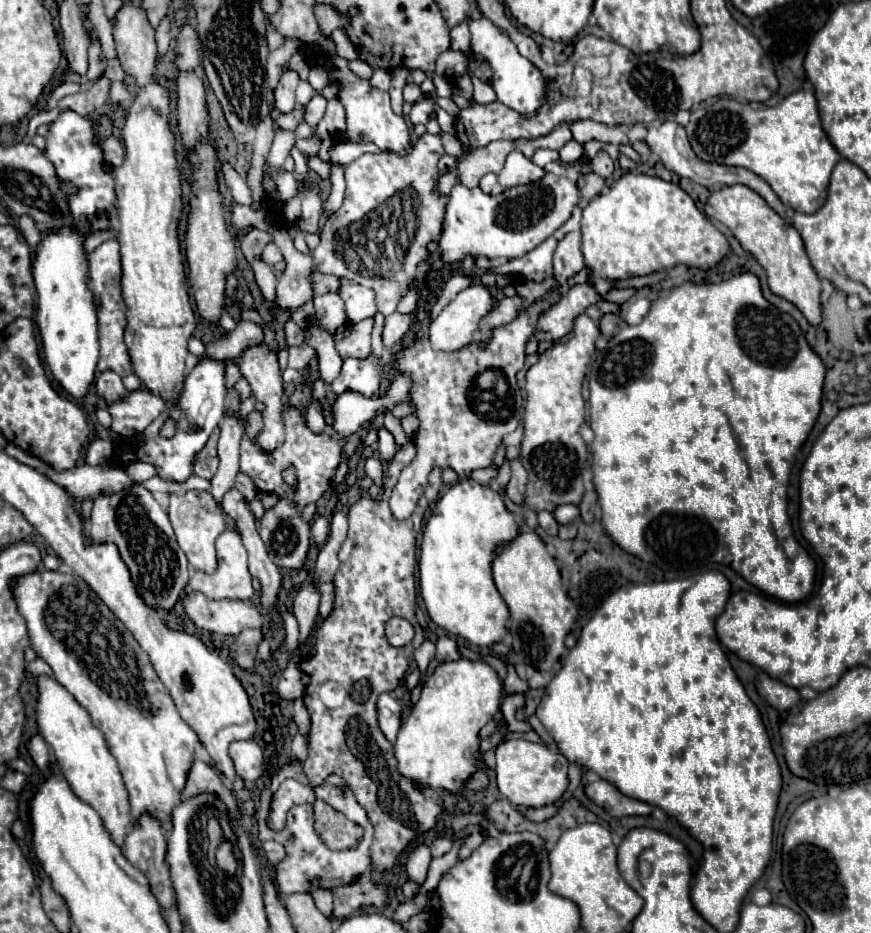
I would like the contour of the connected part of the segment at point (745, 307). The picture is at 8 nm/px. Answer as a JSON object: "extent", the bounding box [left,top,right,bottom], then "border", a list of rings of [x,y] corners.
{"extent":[588,273,826,603],"border":[[[740,273],[716,285],[696,285],[688,281],[672,291],[668,297],[652,301],[652,307],[642,323],[618,329],[616,337],[608,341],[600,371],[596,377],[590,377],[588,383],[590,427],[594,431],[594,441],[590,443],[592,481],[598,493],[598,503],[602,507],[600,521],[604,533],[610,535],[614,543],[620,545],[626,553],[636,555],[646,563],[654,563],[662,571],[678,571],[684,575],[692,569],[700,569],[704,563],[720,563],[732,567],[750,585],[768,595],[774,595],[784,603],[798,603],[806,599],[812,591],[816,563],[808,555],[808,551],[794,539],[786,513],[786,489],[794,455],[798,447],[806,441],[820,413],[824,373],[826,369],[820,357],[806,343],[798,323],[788,313],[778,311],[762,297],[760,281],[752,273]]]}

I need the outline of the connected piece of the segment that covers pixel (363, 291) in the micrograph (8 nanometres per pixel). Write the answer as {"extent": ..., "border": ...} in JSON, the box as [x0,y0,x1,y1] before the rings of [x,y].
{"extent":[338,281,376,325],"border":[[[342,281],[338,287],[338,295],[344,301],[348,325],[356,325],[368,317],[374,317],[376,309],[376,293],[364,285],[356,285],[352,281]]]}

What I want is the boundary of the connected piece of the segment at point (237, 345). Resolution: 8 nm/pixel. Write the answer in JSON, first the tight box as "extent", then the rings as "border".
{"extent":[204,321,264,361],"border":[[[240,321],[236,325],[236,329],[226,339],[220,339],[216,343],[208,343],[204,355],[218,359],[218,361],[236,359],[248,345],[262,343],[262,335],[264,333],[262,333],[260,325],[254,325],[250,321]]]}

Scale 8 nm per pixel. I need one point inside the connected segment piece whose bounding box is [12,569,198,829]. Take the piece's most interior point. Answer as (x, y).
(100, 663)

